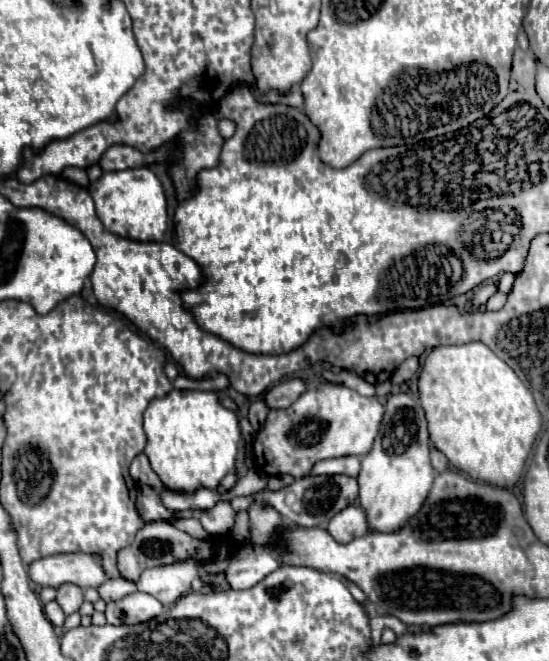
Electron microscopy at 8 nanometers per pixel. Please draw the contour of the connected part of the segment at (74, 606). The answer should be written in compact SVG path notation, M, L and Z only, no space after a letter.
M62 585L58 589L58 597L56 597L56 603L64 609L66 615L78 611L78 607L82 605L84 601L84 589L78 587L78 585Z

